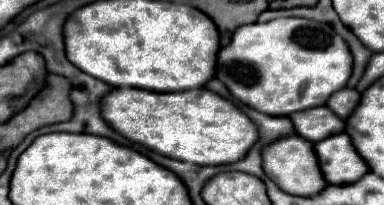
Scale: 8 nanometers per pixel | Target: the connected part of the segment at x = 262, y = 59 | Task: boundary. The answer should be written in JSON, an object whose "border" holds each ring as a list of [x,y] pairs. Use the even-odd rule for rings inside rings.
{"border":[[[275,18],[265,24],[239,26],[229,46],[219,50],[217,78],[243,104],[271,116],[289,116],[293,112],[323,106],[331,94],[345,88],[353,72],[353,54],[347,42],[329,26],[309,18]]]}

